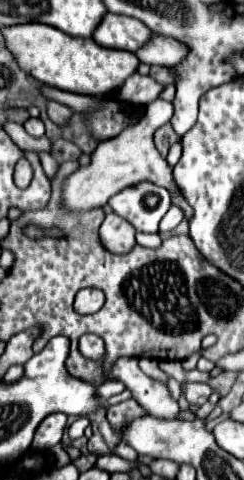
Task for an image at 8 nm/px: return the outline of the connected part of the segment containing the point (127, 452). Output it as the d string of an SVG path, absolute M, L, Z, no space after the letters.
M123 440L118 443L112 453L128 460L136 460L136 458L138 458L137 452L135 452L126 442L123 442Z

